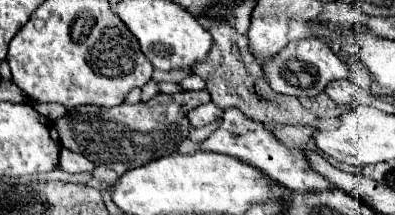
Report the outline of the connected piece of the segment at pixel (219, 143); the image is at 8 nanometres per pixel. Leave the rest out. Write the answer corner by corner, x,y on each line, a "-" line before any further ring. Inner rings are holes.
230,107
224,111
220,125
212,131
212,135
208,139
202,141
200,149
204,151
216,151
216,153
226,153
226,155
234,155
242,161
248,161
252,165
256,165
258,169
262,167
264,173
268,173
272,179
284,183
288,189
296,189
300,193
320,193
320,191
332,191
338,189
334,183
330,183
324,175
316,173
306,155
304,153
294,153
292,149
288,149
286,145
282,145
276,135
266,129
262,123
252,121
250,117
246,117
242,111

